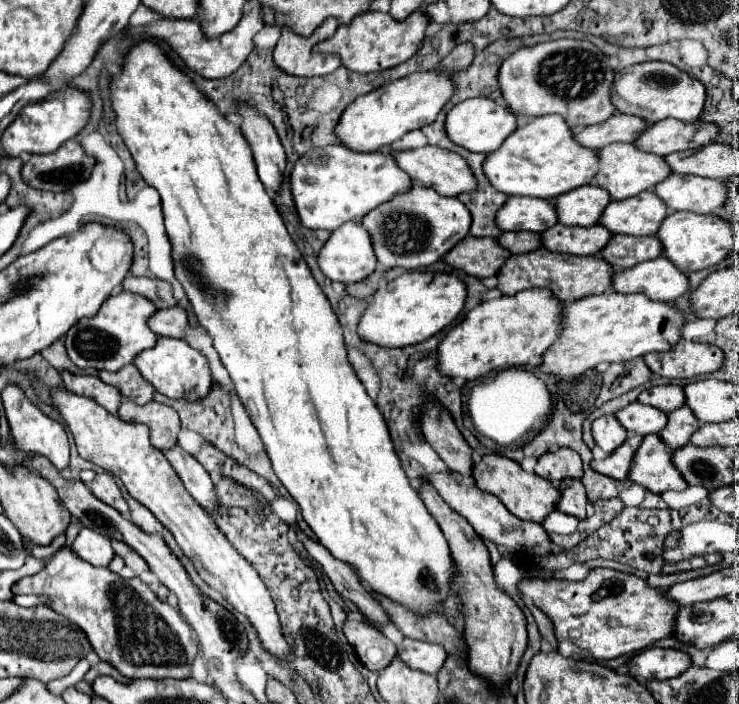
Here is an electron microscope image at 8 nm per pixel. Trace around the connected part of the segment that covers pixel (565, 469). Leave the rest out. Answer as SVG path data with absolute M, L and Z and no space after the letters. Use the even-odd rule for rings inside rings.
M559 448L559 452L555 452L555 454L547 452L537 460L535 474L549 482L561 482L565 478L581 480L581 476L583 476L581 458L571 448Z

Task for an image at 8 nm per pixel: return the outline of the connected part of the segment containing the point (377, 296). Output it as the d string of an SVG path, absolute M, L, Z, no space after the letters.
M405 272L399 278L379 288L367 302L367 308L357 324L357 334L361 340L383 346L401 348L423 342L433 334L449 326L465 302L465 286L455 274L431 274L431 272Z

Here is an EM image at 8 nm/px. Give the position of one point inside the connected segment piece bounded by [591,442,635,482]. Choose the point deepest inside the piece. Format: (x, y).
(616, 465)

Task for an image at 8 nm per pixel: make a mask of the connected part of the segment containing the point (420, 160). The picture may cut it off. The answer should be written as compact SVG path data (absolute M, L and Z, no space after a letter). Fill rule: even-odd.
M423 146L423 148L415 148L415 150L411 148L411 150L393 152L393 158L395 158L397 166L403 172L407 172L413 182L423 184L427 188L433 188L441 196L459 196L463 192L475 190L475 186L477 186L475 176L471 174L471 168L467 166L467 162L451 150L443 150L437 146Z

